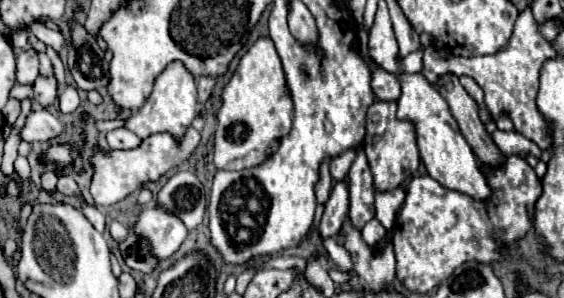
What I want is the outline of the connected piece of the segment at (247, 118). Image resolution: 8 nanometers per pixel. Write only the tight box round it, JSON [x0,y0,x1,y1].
[214,38,292,170]

